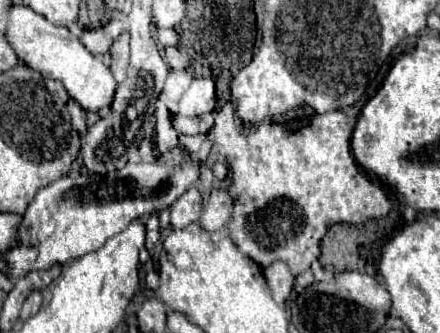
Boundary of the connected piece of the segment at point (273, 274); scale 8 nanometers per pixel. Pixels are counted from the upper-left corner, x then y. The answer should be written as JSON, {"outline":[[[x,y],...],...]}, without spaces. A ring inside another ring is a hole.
{"outline":[[[274,261],[272,265],[264,267],[264,275],[266,275],[266,281],[272,289],[272,297],[278,303],[284,303],[294,287],[294,277],[292,277],[288,265],[284,261]]]}

